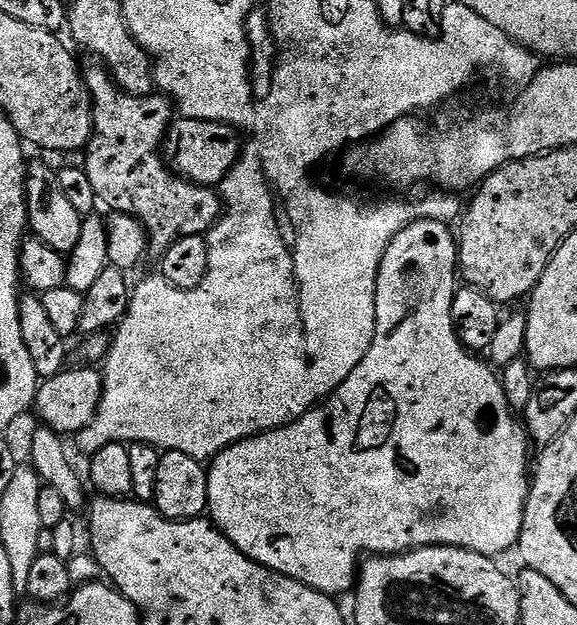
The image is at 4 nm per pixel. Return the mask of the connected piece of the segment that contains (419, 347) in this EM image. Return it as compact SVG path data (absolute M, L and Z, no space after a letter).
M415 220L407 228L400 230L396 238L392 238L380 262L376 278L374 341L368 354L364 354L360 366L356 366L356 370L352 370L352 374L344 378L342 385L332 395L291 424L236 442L209 461L206 474L210 507L208 516L214 527L220 529L245 556L252 558L260 566L276 570L326 596L338 598L341 597L341 592L346 592L349 588L351 591L355 587L356 573L363 554L393 556L396 552L408 552L412 548L447 544L450 548L467 548L482 556L498 558L501 552L506 552L509 548L511 551L517 545L522 533L532 479L532 444L525 427L510 407L499 373L485 359L471 354L458 339L452 318L452 302L460 284L460 244L455 233L454 236L450 233L450 228L449 223L440 220Z

